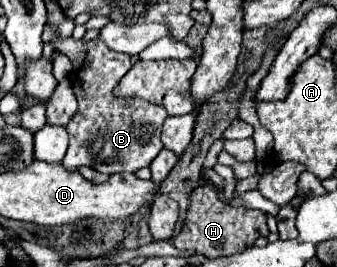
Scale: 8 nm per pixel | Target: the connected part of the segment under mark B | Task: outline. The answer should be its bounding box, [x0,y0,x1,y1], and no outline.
[43,26,167,174]

